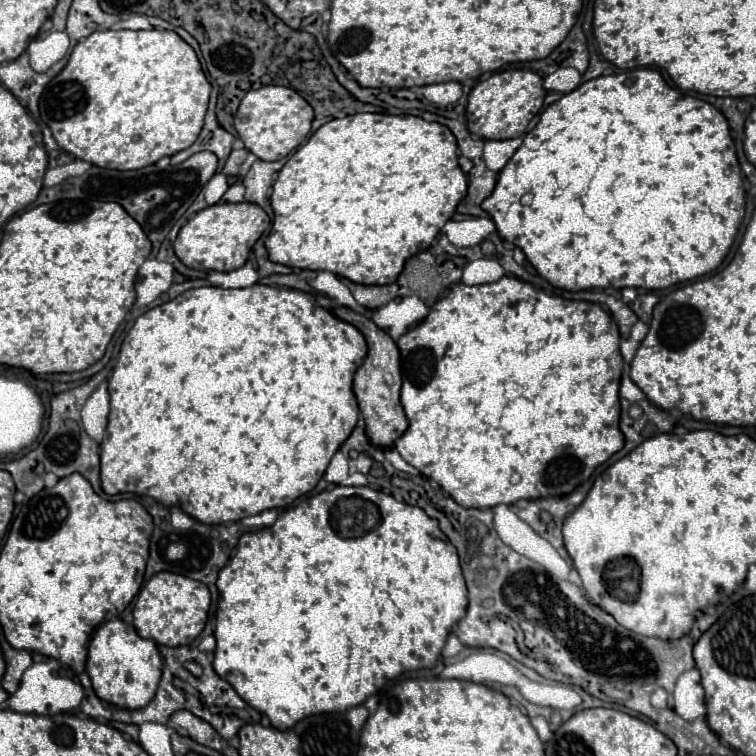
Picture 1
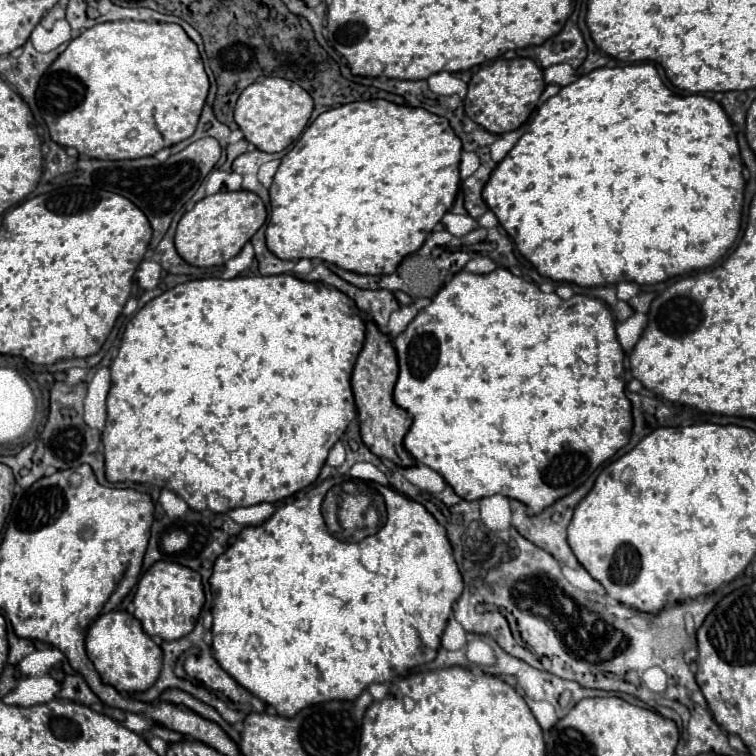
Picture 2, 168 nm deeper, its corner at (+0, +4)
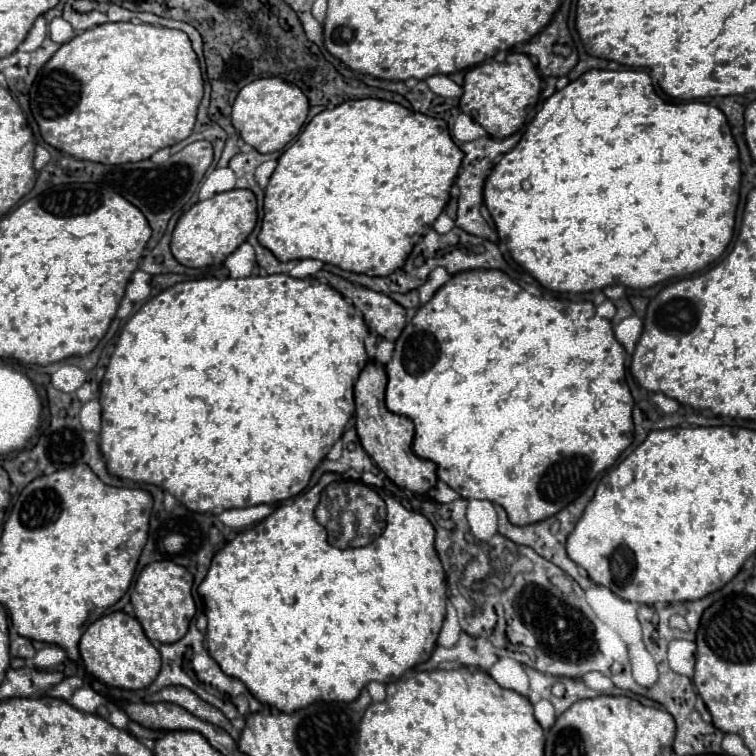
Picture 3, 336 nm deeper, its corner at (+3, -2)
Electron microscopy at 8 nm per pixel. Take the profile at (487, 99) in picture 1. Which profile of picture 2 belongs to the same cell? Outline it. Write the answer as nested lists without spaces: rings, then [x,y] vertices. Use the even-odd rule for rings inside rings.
[[[517,57],[511,61],[495,59],[491,65],[481,67],[469,81],[469,93],[465,97],[465,113],[487,131],[501,135],[519,129],[535,111],[537,101],[545,89],[541,67],[533,59]]]

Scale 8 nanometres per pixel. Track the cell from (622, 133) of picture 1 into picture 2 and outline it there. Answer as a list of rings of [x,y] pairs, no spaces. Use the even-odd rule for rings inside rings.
[[[637,63],[623,67],[599,67],[591,73],[579,77],[571,85],[561,87],[561,91],[549,97],[529,123],[529,129],[507,153],[507,157],[493,169],[485,189],[483,201],[497,215],[499,223],[507,235],[515,241],[519,253],[529,259],[539,275],[553,281],[575,283],[581,287],[611,285],[623,281],[633,281],[639,285],[653,285],[677,275],[685,275],[697,269],[707,269],[715,265],[735,243],[741,227],[741,207],[743,207],[743,161],[739,155],[739,145],[731,127],[731,121],[723,107],[703,95],[677,95],[659,79],[655,65]]]

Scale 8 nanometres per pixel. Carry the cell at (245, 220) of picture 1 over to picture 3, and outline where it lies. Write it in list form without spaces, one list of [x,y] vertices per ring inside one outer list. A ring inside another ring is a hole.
[[[232,189],[226,193],[218,193],[212,199],[198,201],[176,223],[170,241],[172,255],[186,267],[222,265],[224,259],[248,239],[257,221],[257,201],[252,191]]]

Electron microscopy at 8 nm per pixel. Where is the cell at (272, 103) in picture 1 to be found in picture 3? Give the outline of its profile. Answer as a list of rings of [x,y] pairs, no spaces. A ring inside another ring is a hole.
[[[266,77],[248,83],[238,93],[232,105],[231,122],[238,135],[258,153],[274,153],[282,151],[298,137],[302,125],[306,123],[308,109],[308,99],[296,85],[290,85],[278,77]]]

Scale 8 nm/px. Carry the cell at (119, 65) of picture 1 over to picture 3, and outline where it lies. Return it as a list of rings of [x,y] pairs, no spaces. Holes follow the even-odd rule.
[[[104,23],[104,25],[92,27],[92,29],[76,35],[72,41],[64,43],[54,53],[54,57],[42,67],[42,71],[38,73],[38,77],[30,89],[30,107],[32,107],[34,119],[40,127],[40,133],[48,145],[52,145],[58,151],[64,151],[76,159],[86,159],[86,161],[94,161],[94,163],[102,163],[102,165],[122,165],[122,163],[150,159],[156,151],[160,151],[164,147],[172,147],[172,145],[180,143],[182,139],[186,139],[192,133],[192,127],[196,123],[196,111],[198,111],[203,94],[204,79],[202,71],[200,71],[200,63],[190,45],[190,39],[184,31],[166,29],[160,25],[146,25],[146,23]]]

